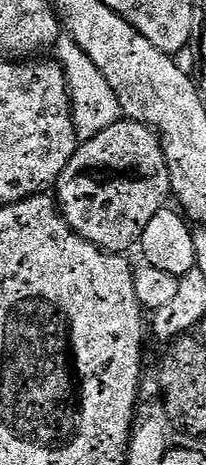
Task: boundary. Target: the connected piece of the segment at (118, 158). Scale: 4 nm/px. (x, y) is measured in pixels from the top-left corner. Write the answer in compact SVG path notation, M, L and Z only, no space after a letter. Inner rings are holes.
M121 120L102 132L91 135L89 142L81 141L74 156L54 183L54 197L68 226L87 242L93 242L101 250L128 252L139 243L142 232L159 210L165 209L173 197L168 158L160 144L157 131L143 122Z

